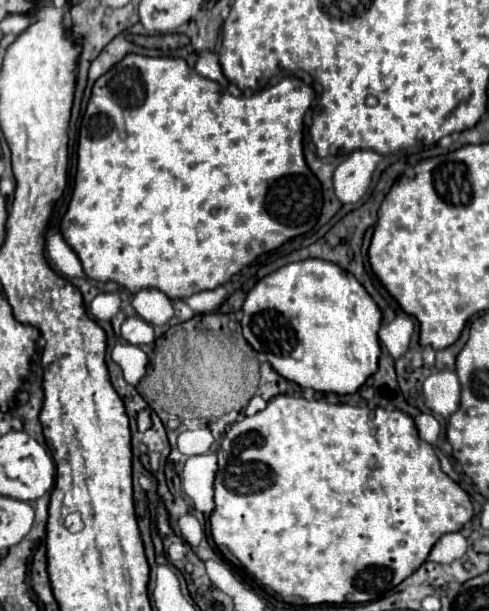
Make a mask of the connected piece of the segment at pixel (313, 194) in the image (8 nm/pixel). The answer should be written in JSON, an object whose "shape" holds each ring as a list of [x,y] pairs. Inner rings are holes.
{"shape":[[[139,54],[125,56],[95,82],[91,104],[87,106],[83,124],[79,128],[75,190],[67,214],[61,220],[61,234],[65,242],[77,252],[87,278],[99,282],[113,280],[133,294],[145,288],[157,288],[171,300],[183,300],[197,292],[223,286],[243,266],[255,262],[257,256],[271,252],[283,246],[287,240],[313,230],[323,208],[321,184],[309,170],[303,156],[303,116],[309,110],[313,98],[315,90],[299,78],[283,78],[275,86],[251,96],[233,96],[225,92],[217,82],[201,78],[183,58],[149,58]],[[97,96],[101,96],[101,100],[109,100],[103,102],[105,108],[99,108],[99,104],[95,102]]]}

